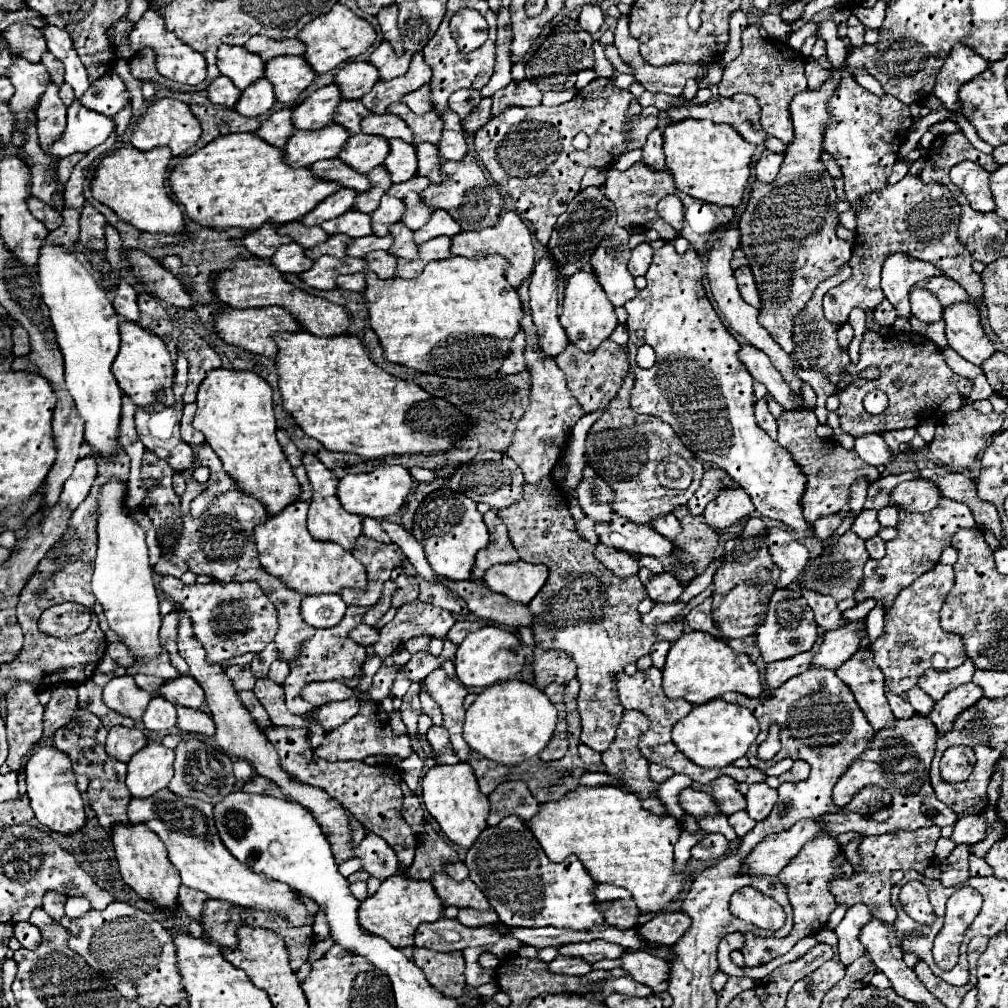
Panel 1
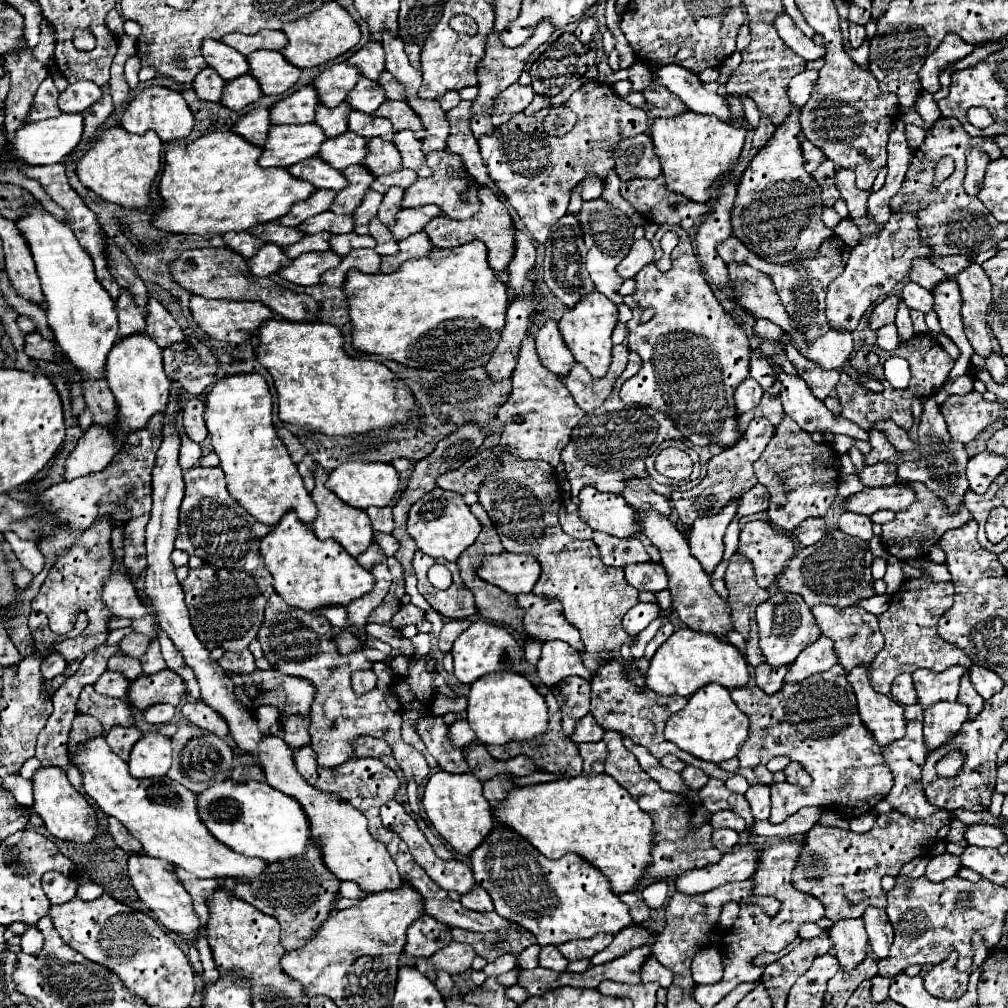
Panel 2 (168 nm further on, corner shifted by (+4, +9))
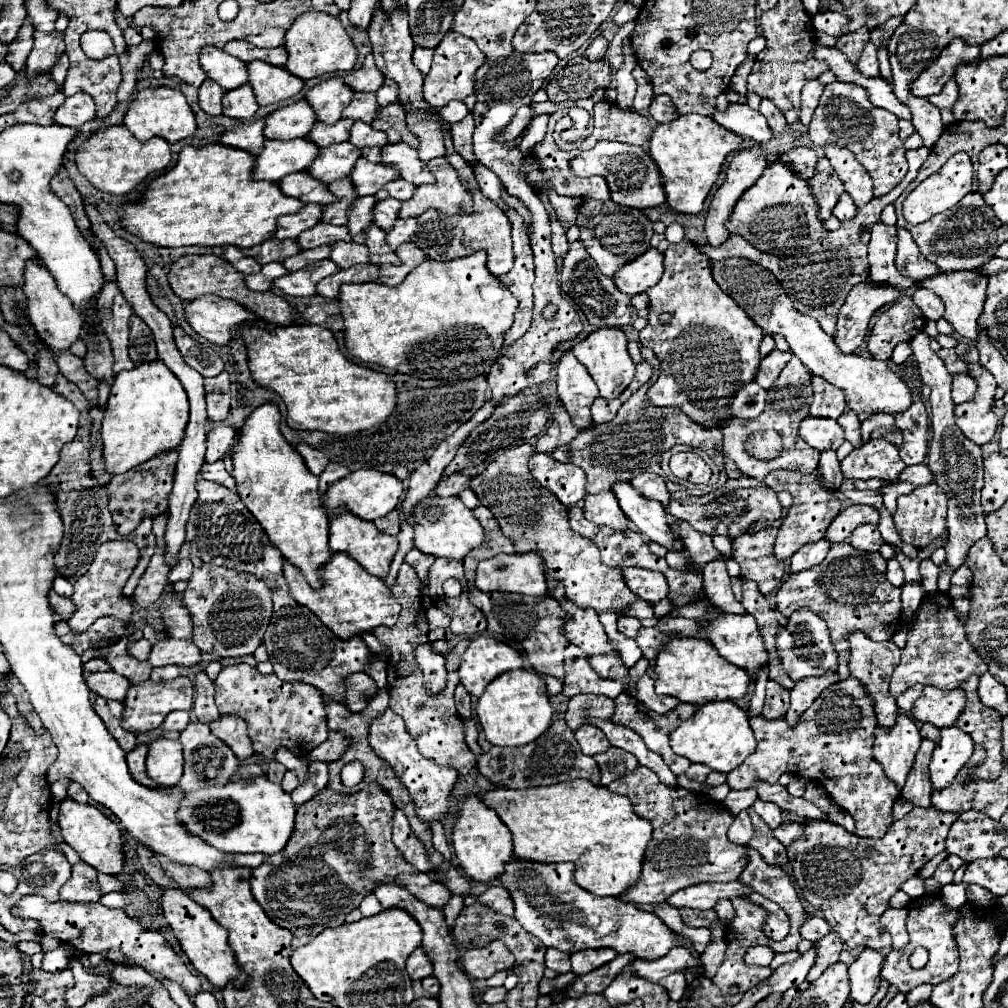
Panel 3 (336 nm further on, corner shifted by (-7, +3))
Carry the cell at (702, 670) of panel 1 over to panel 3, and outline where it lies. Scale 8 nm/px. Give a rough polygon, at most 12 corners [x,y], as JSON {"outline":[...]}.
{"outline":[[670,640],[656,692],[704,706],[750,686],[710,640]]}

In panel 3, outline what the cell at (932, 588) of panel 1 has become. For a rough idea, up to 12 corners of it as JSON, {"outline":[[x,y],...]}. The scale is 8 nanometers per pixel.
{"outline":[[946,596],[914,614],[890,694],[958,688],[986,662]]}

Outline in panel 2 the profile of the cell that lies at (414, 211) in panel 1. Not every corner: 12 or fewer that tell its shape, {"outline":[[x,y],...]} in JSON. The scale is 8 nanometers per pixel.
{"outline":[[391,188],[383,196],[377,216],[389,228],[395,224],[403,188]]}

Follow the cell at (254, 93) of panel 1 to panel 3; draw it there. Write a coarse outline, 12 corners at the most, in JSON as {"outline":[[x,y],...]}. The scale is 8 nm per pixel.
{"outline":[[250,84],[226,92],[222,114],[250,120],[258,102]]}

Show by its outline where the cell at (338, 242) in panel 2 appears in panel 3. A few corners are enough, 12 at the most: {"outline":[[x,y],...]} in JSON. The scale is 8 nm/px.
{"outline":[[334,242],[330,260],[338,268],[368,262],[368,250],[356,242]]}

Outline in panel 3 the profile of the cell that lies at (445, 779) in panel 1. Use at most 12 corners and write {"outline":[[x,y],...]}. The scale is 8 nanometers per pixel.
{"outline":[[480,796],[452,832],[466,876],[488,884],[512,860],[512,834]]}

